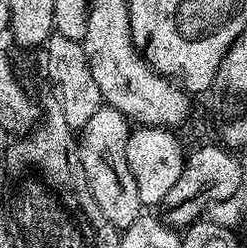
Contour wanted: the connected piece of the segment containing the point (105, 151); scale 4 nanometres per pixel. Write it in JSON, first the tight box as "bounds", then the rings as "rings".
{"bounds":[77,103,144,231],"rings":[[[102,103],[77,134],[80,163],[84,167],[84,175],[88,179],[92,199],[96,199],[96,207],[100,207],[100,211],[104,211],[104,219],[108,219],[108,223],[112,223],[119,231],[124,231],[129,225],[136,223],[136,219],[143,216],[144,213],[140,195],[136,192],[136,179],[132,179],[132,170],[128,168],[128,139],[131,132],[132,125],[128,118],[120,110]]]}

